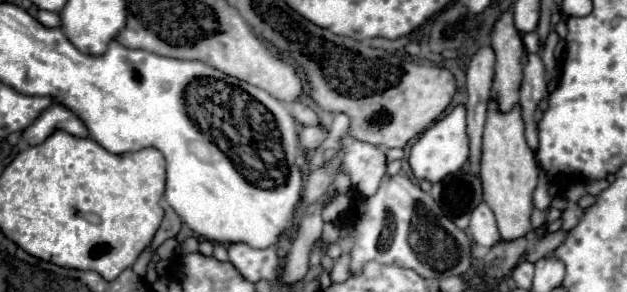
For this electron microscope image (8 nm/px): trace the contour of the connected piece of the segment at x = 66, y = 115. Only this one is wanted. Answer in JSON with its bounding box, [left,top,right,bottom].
[23,104,89,146]

